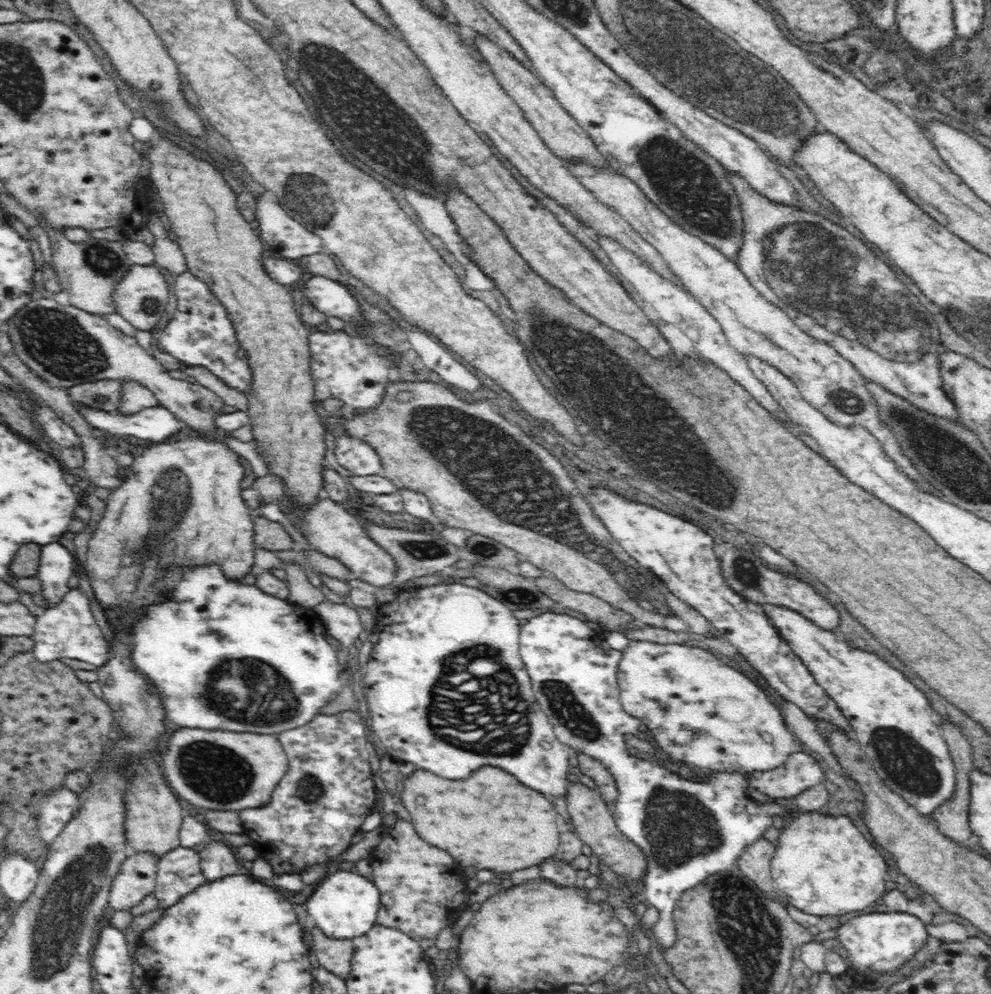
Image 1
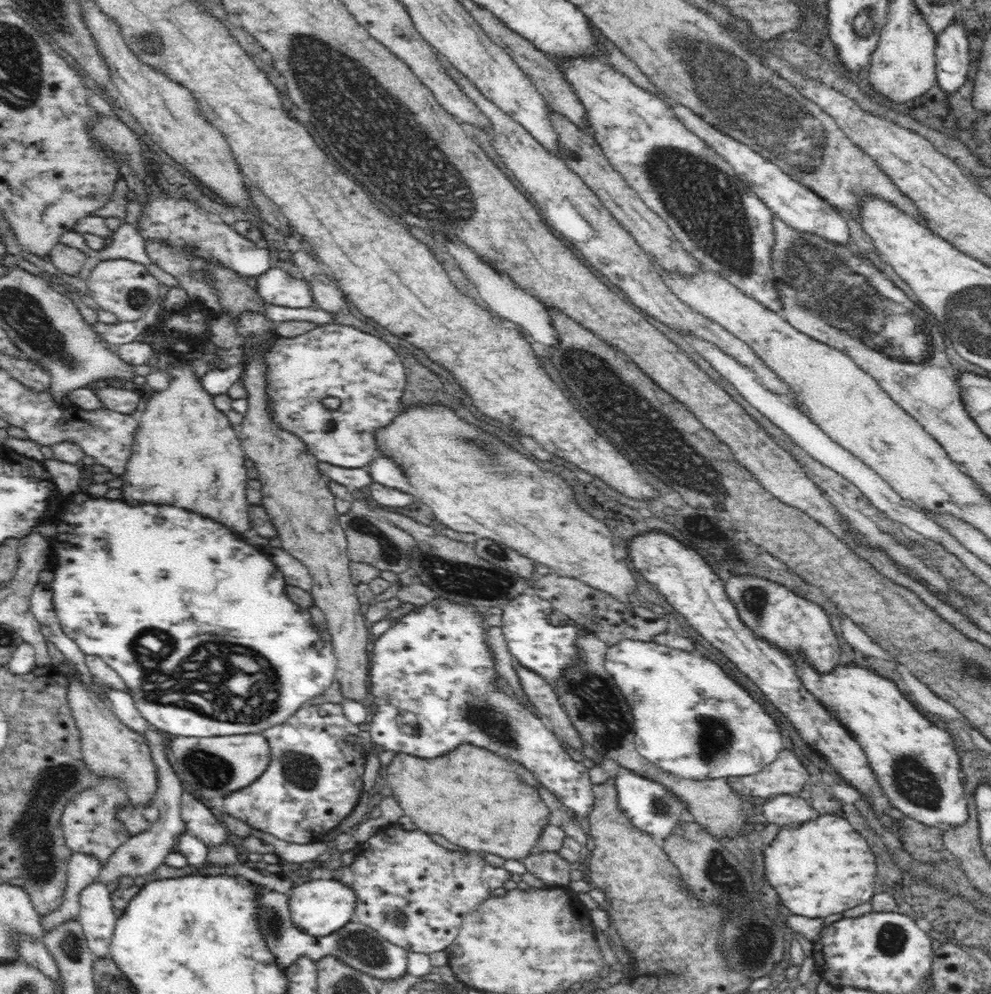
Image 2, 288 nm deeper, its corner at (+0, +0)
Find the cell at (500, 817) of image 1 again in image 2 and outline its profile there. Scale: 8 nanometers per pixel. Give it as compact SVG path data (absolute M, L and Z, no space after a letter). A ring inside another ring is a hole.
M474 744L450 752L446 760L418 760L418 756L398 754L386 766L386 774L394 800L420 832L436 832L468 852L522 860L532 854L550 820L550 808L538 790L526 786L510 762L486 752L486 748L474 748Z

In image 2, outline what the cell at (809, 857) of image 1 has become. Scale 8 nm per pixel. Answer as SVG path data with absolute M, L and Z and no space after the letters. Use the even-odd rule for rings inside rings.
M838 814L816 816L796 830L780 830L764 848L764 870L780 902L806 918L826 918L870 902L876 884L876 864L866 840Z

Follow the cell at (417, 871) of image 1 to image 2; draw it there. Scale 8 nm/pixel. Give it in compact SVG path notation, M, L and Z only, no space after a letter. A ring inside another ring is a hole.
M396 830L394 836L374 834L366 842L354 848L356 854L354 862L340 876L342 884L352 888L356 894L354 920L366 924L368 928L374 928L384 940L398 944L408 952L428 954L428 956L440 950L446 952L458 938L466 916L480 902L492 898L492 892L496 888L504 888L504 884L512 878L512 874L506 868L492 866L486 860L486 854L476 854L468 850L448 850L440 844L436 844L436 864L430 866L430 852L432 852L430 844L432 844L430 838L420 830L418 832Z

